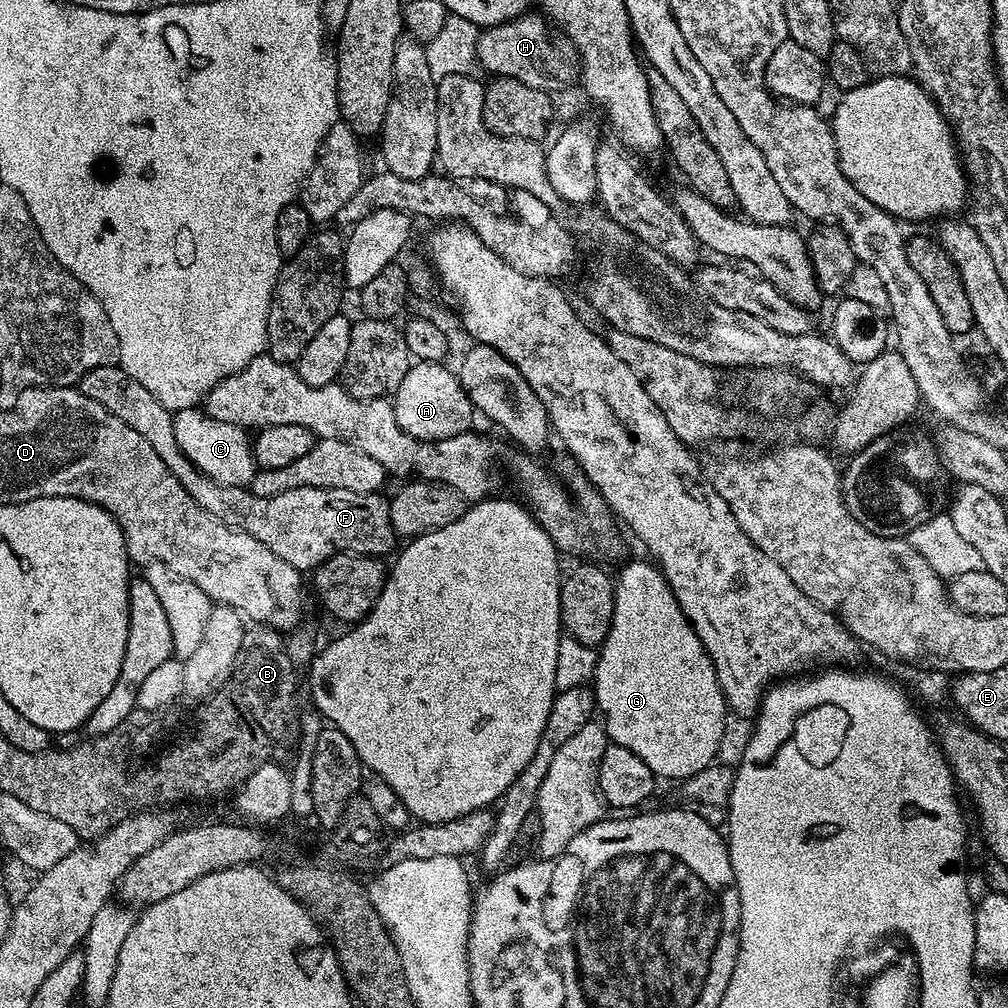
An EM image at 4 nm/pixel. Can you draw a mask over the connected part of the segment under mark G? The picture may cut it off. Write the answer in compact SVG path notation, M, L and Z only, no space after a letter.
M644 560L630 561L620 577L615 577L614 618L607 638L598 648L594 695L599 715L604 715L602 723L609 741L634 750L661 781L681 782L710 767L717 759L716 751L724 740L726 705L712 659L672 596L671 588L636 588L632 592L632 580L661 579L659 567Z

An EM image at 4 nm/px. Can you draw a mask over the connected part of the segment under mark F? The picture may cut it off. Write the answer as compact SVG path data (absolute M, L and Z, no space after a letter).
M107 364L90 370L78 381L78 387L86 398L94 398L94 402L106 406L114 418L122 418L126 426L134 426L134 430L154 446L154 454L166 462L170 474L182 482L186 494L190 494L202 510L226 527L250 534L250 538L258 538L262 546L274 550L282 562L290 562L290 566L300 573L311 573L337 552L384 558L392 547L397 547L398 537L388 518L390 504L387 499L383 500L383 495L302 486L282 494L259 496L248 486L239 488L219 484L191 464L188 455L178 446L178 438L174 438L173 413L168 412L166 406L142 386L142 382L134 382L123 368Z

